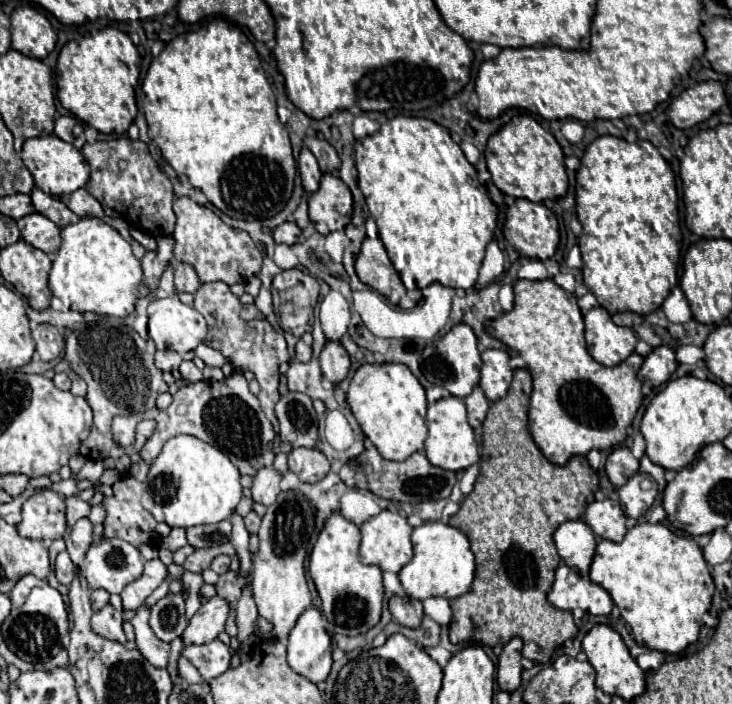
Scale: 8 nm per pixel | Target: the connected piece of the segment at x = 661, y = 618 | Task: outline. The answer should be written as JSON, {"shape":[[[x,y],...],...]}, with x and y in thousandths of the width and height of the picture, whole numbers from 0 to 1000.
{"shape":[[[872,743],[847,771],[817,768],[806,822],[833,842],[872,916],[910,928],[929,928],[954,908],[959,874],[970,865],[975,845],[975,825],[956,777],[948,766],[926,763],[902,743]]]}

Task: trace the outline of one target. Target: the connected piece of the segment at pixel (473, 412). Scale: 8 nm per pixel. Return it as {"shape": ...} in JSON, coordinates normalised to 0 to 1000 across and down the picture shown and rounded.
{"shape":[[[650,550],[650,553],[645,553],[645,558],[634,567],[634,572],[637,572],[637,581],[639,581],[639,598],[642,598],[645,609],[648,609],[650,615],[656,615],[656,612],[658,612],[658,598],[664,595],[664,587],[667,587],[667,581],[669,581],[669,570],[664,567],[661,555],[658,555],[656,550]]]}

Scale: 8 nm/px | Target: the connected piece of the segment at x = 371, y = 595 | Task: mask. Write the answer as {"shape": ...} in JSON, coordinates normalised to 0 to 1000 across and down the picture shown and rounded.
{"shape":[[[456,729],[445,740],[423,788],[423,820],[429,822],[440,851],[440,871],[448,882],[451,902],[497,902],[519,882],[525,851],[522,811],[514,803],[495,803],[489,794],[489,777],[492,751],[464,729]]]}

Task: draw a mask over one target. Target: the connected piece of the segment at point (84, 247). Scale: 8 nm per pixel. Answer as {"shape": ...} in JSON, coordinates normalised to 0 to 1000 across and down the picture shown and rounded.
{"shape":[[[131,308],[109,311],[85,325],[85,348],[71,371],[71,405],[68,413],[87,433],[107,445],[134,445],[172,450],[183,442],[183,430],[191,422],[189,405],[194,399],[191,371],[183,365],[180,351],[167,334]]]}

